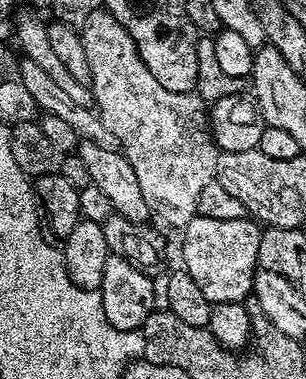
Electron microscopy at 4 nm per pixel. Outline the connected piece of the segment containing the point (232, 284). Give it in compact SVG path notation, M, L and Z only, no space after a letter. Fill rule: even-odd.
M195 217L182 227L182 269L201 287L205 300L217 302L243 302L254 291L257 248L261 226L250 217L237 220L213 220Z

